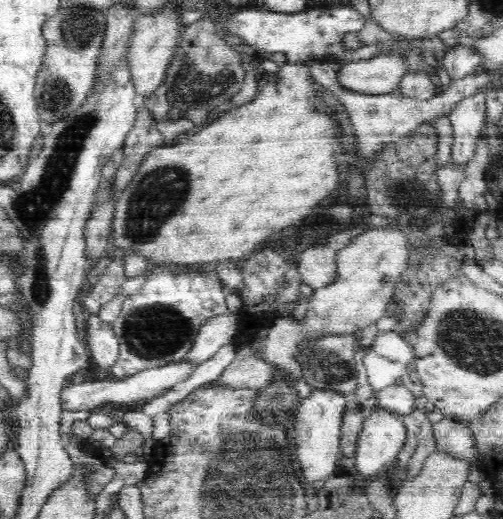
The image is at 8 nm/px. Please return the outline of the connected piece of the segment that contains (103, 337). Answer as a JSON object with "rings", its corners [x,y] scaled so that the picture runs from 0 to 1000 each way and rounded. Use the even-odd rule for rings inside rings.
{"rings":[[[193,605],[173,607],[169,624],[181,711],[199,724],[215,723],[239,678],[223,624],[203,618]]]}

